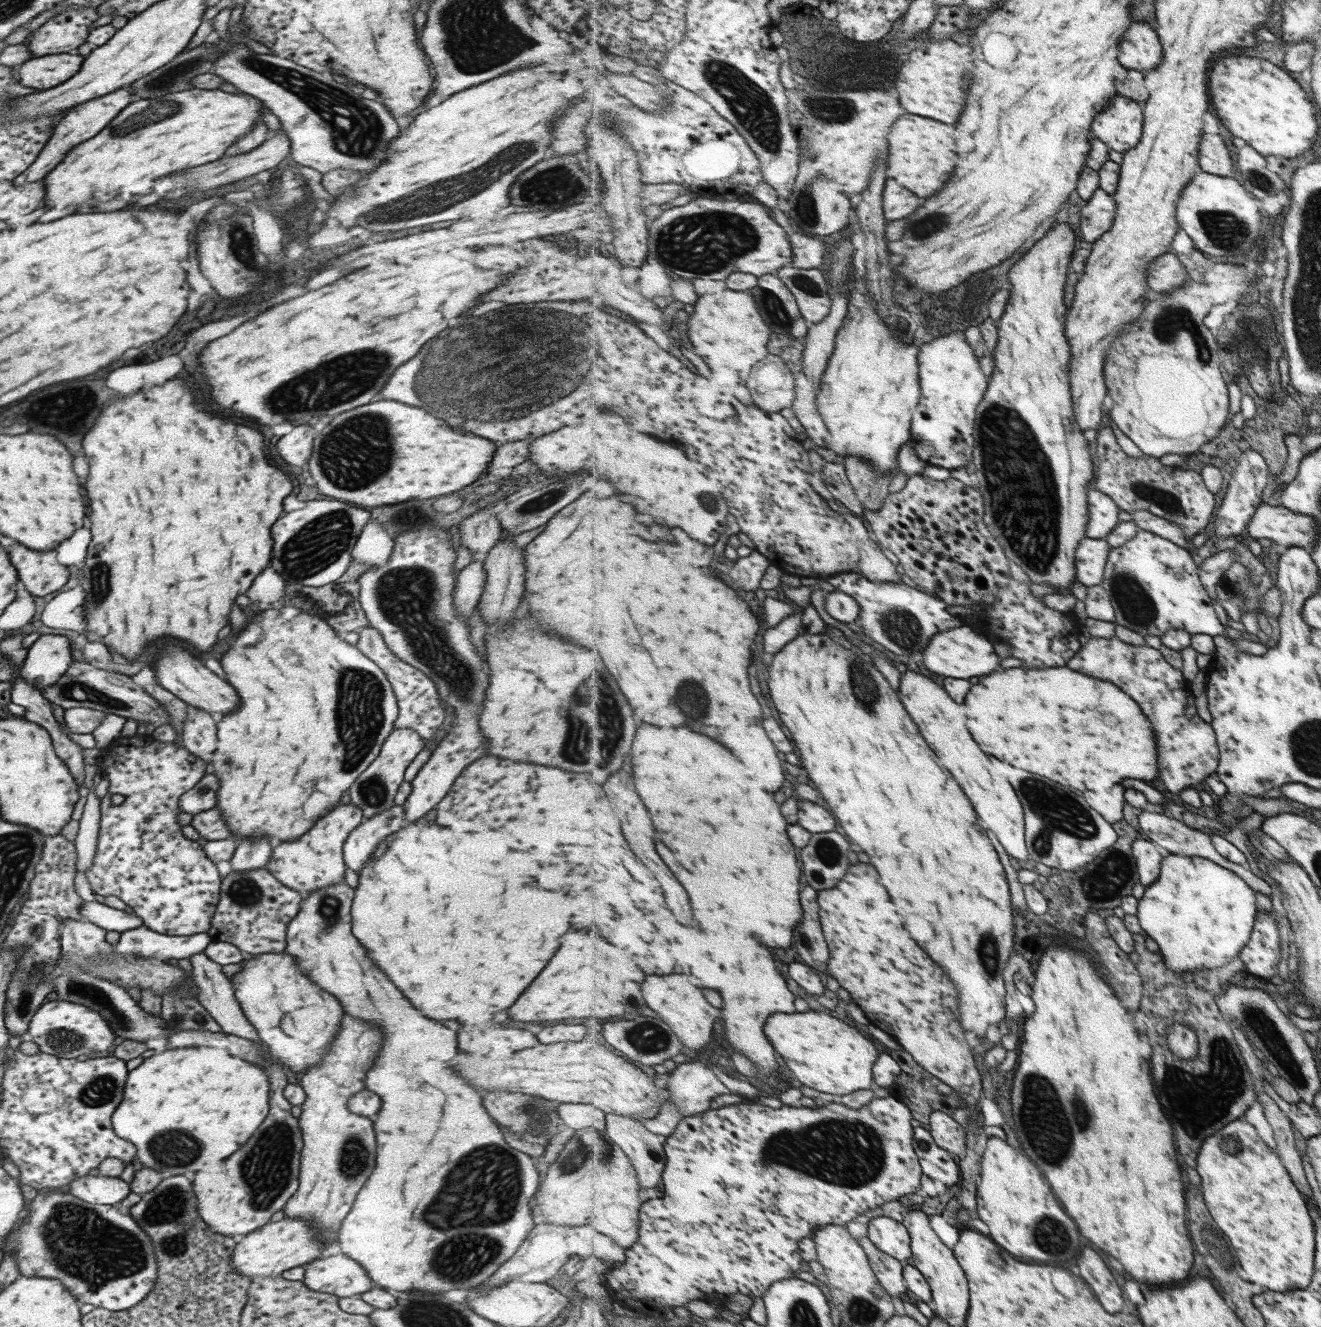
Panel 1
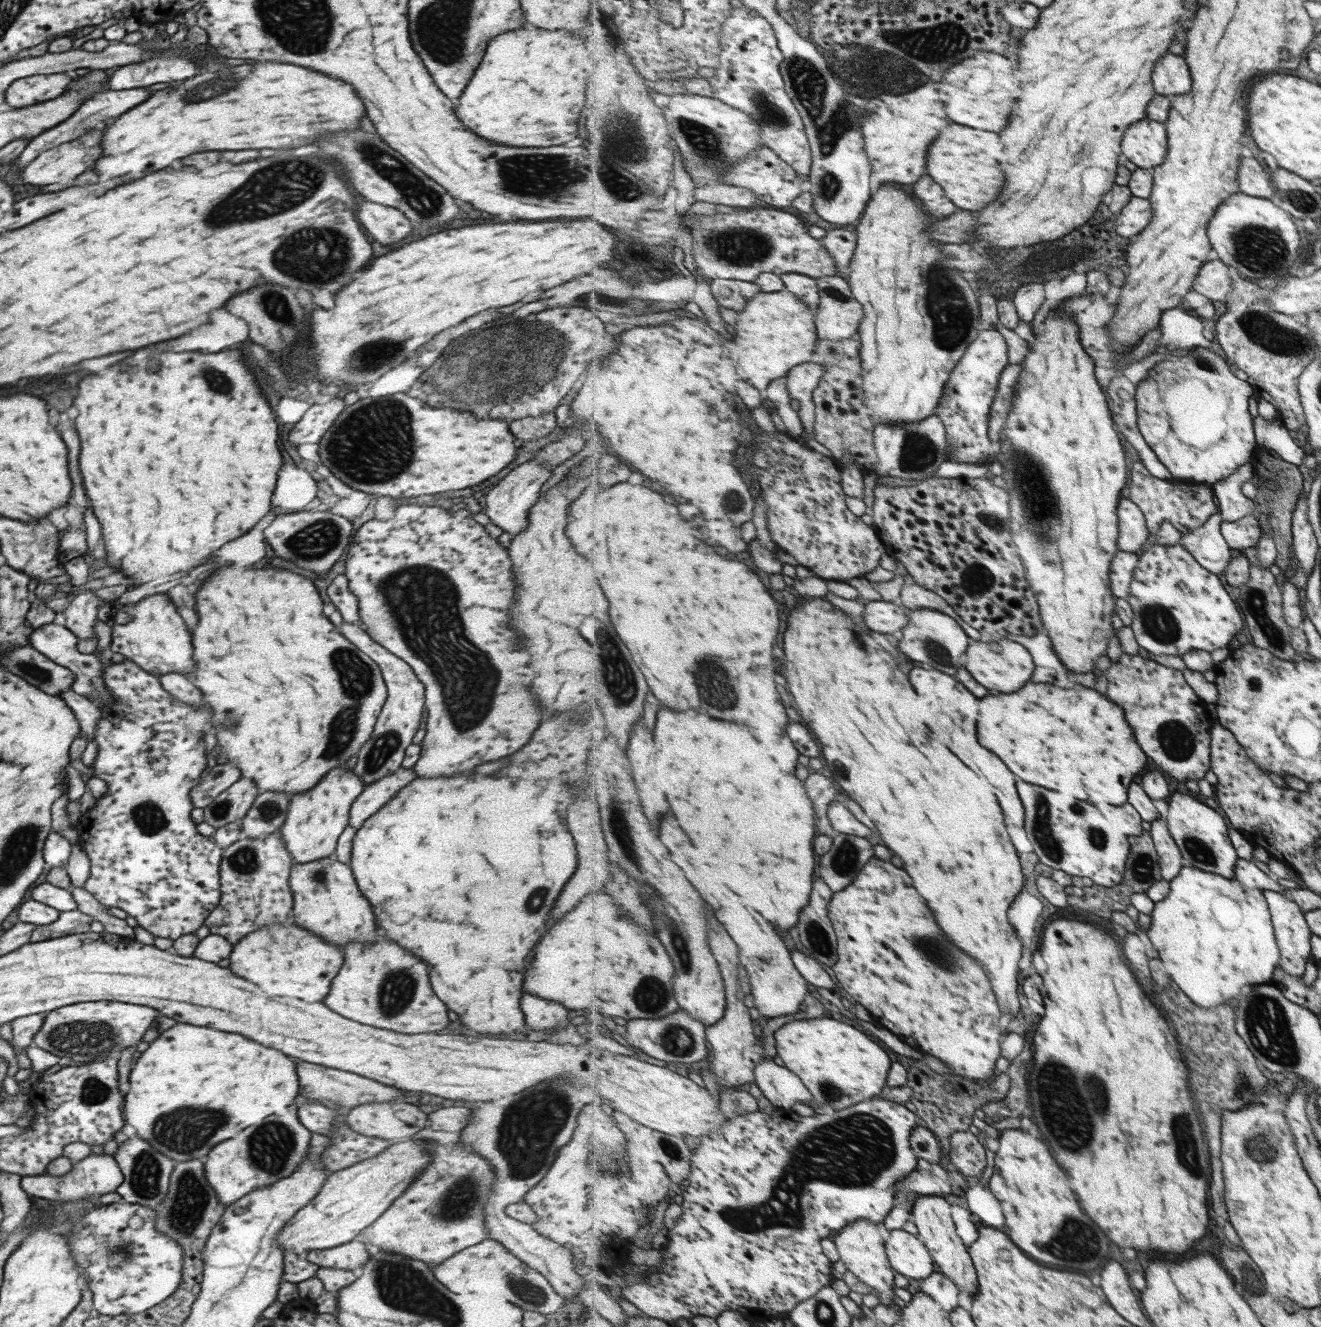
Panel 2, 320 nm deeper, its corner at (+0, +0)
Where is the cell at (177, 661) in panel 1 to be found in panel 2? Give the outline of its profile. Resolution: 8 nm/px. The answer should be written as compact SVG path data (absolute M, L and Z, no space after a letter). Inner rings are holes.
M151 594L124 607L112 602L112 608L115 612L110 616L112 624L108 653L122 654L140 669L157 677L167 673L187 676L192 672L194 664L191 660L189 632L165 594Z

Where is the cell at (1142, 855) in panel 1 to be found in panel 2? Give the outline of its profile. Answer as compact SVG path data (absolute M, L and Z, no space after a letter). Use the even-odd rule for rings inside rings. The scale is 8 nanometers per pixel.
M1165 817L1151 823L1151 832L1160 856L1159 866L1161 866L1163 878L1171 881L1179 876L1181 869L1186 865L1183 853L1176 838L1171 834Z

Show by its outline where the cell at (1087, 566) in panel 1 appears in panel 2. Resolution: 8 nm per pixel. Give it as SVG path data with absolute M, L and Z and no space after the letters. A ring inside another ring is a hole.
M1119 551L1112 562L1110 581L1115 596L1129 598L1132 593L1132 582L1136 568L1140 561L1140 554L1129 551Z

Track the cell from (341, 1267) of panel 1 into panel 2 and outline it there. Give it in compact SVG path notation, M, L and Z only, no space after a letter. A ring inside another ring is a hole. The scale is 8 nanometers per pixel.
M352 1240L327 1250L311 1250L304 1257L317 1268L337 1268L357 1273L367 1260L367 1252L364 1244Z

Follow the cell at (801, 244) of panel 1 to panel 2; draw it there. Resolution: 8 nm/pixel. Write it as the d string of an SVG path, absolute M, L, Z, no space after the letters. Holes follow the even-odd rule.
M854 227L829 230L827 236L821 239L821 242L824 243L825 250L832 255L839 269L851 265L858 243L858 236Z

